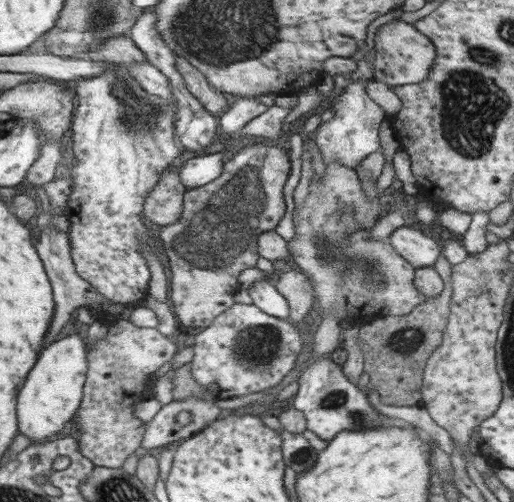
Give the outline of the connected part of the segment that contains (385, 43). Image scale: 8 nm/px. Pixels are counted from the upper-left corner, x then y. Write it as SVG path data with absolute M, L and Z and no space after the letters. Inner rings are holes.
M393 19L379 26L373 38L373 80L391 87L424 81L436 58L436 47L412 24Z

